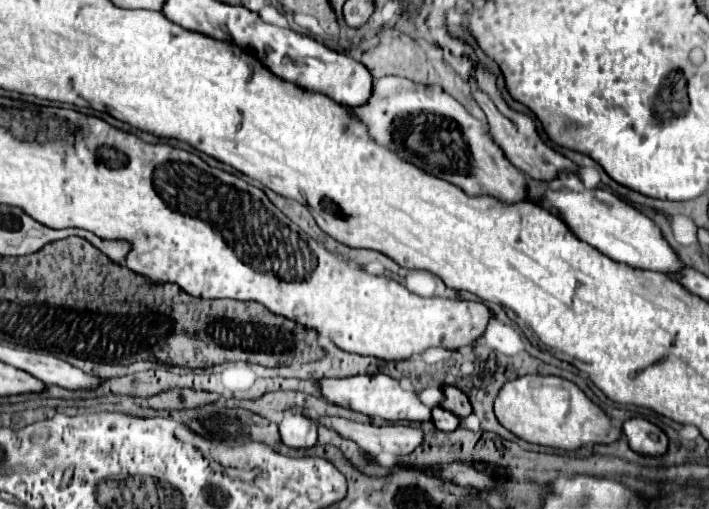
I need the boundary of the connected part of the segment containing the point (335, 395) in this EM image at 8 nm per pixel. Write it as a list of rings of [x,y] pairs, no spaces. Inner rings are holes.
[[[374,374],[374,376],[350,376],[350,378],[322,378],[316,380],[320,396],[336,406],[350,408],[356,412],[362,412],[366,416],[380,416],[388,422],[408,420],[408,422],[426,422],[430,420],[430,408],[424,406],[418,396],[412,390],[404,390],[398,380],[386,376],[386,374]]]

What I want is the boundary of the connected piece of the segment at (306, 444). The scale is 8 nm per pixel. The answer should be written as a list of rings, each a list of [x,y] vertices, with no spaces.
[[[288,408],[284,420],[280,422],[280,436],[282,442],[290,448],[310,448],[316,444],[318,428],[316,422],[304,418],[304,414],[294,408]]]

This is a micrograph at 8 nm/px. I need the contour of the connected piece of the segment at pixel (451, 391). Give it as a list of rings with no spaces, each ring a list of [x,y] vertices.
[[[444,386],[444,396],[446,396],[446,400],[442,402],[444,410],[450,410],[458,418],[466,418],[468,414],[472,414],[472,406],[462,390],[458,390],[454,386]]]

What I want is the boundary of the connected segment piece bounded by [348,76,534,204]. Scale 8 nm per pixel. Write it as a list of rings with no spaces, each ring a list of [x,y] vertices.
[[[400,76],[376,78],[374,88],[372,88],[372,98],[368,98],[364,106],[348,108],[348,112],[356,116],[360,122],[364,122],[364,126],[368,126],[370,136],[380,146],[388,146],[390,150],[396,150],[396,154],[400,154],[400,158],[404,158],[406,162],[420,166],[420,170],[436,178],[444,178],[446,182],[452,182],[454,186],[464,190],[468,196],[488,194],[508,204],[522,202],[522,200],[534,202],[532,198],[528,198],[528,178],[516,166],[508,162],[500,146],[496,146],[496,142],[492,142],[492,136],[484,130],[482,122],[470,116],[466,108],[460,102],[456,102],[450,94],[446,94],[440,86],[416,84]]]

